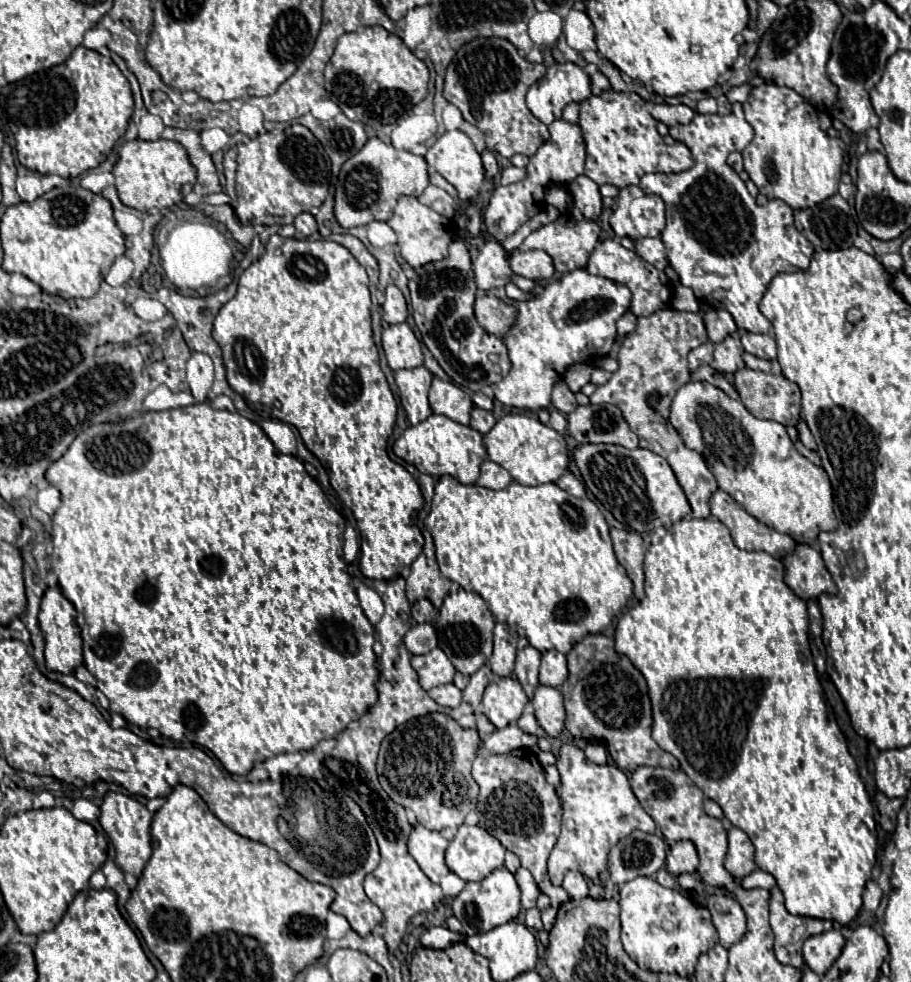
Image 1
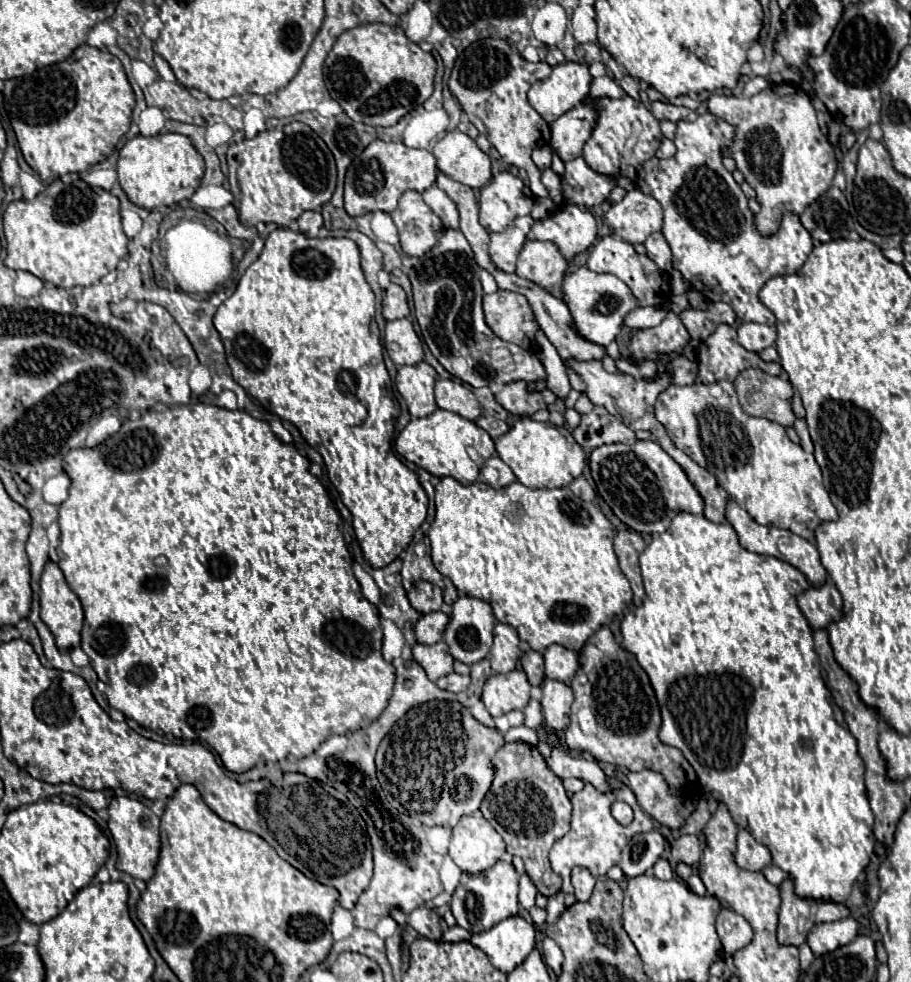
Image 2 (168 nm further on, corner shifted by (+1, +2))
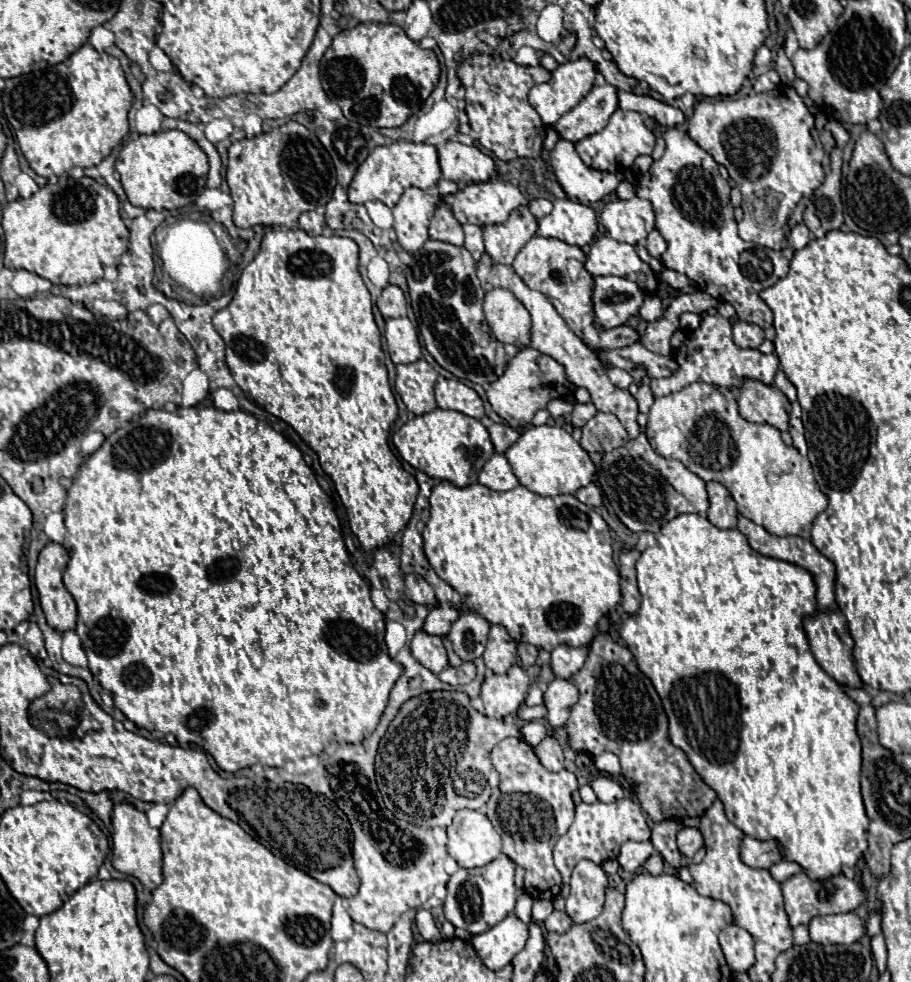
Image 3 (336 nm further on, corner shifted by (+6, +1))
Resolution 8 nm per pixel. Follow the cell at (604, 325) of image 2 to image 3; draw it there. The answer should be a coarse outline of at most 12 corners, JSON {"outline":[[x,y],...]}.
{"outline":[[618,276],[594,278],[594,324],[610,330],[638,314],[644,292]]}

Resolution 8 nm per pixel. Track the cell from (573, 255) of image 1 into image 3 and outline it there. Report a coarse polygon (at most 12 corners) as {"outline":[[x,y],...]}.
{"outline":[[564,198],[538,222],[536,236],[584,248],[596,212]]}

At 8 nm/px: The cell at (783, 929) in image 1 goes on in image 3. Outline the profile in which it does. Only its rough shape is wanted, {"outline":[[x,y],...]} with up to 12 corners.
{"outline":[[800,872],[782,882],[790,928],[864,902],[844,874],[818,884]]}

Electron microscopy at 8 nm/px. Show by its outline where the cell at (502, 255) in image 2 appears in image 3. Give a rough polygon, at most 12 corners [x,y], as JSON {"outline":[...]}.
{"outline":[[528,206],[504,224],[484,228],[486,254],[512,264],[536,234]]}

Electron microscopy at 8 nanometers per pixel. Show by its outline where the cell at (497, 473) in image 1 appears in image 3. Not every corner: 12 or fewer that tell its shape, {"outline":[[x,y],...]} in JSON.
{"outline":[[494,454],[482,468],[478,482],[505,492],[520,482],[508,460]]}

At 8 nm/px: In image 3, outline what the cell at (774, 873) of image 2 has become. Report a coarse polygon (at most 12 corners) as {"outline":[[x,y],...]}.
{"outline":[[782,860],[770,868],[776,882],[800,874],[798,864]]}

